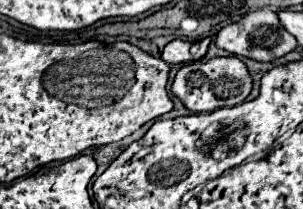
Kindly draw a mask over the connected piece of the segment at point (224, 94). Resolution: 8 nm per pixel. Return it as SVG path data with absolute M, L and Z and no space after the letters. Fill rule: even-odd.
M214 57L208 61L194 61L188 65L182 65L176 73L172 93L182 99L182 103L192 113L202 111L216 111L220 107L234 107L248 99L250 91L254 87L254 79L248 73L248 67L238 57Z

